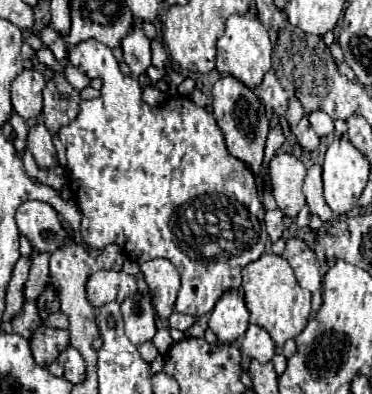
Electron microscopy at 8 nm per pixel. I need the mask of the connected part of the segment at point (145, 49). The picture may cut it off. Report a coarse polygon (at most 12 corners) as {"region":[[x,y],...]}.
{"region":[[141,26],[121,42],[125,64],[139,76],[151,66]]}

